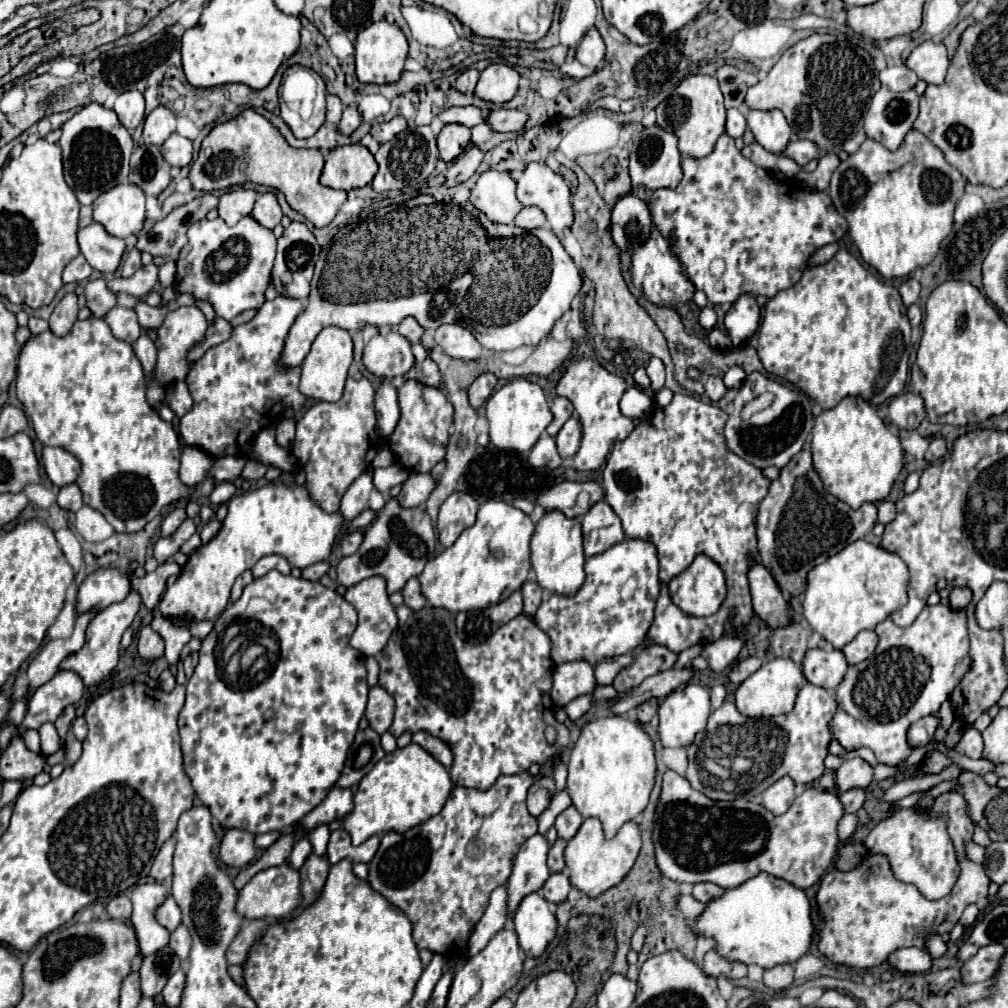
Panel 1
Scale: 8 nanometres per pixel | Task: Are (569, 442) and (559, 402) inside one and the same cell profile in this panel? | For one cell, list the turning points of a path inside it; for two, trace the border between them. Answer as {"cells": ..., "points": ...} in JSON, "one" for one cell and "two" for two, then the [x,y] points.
{"cells":"two","points":[[555,438],[564,426],[564,423],[575,414]]}

